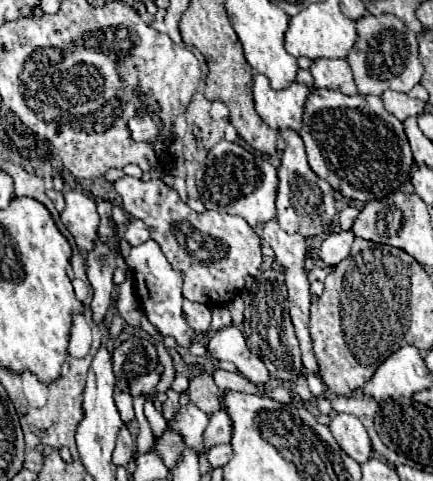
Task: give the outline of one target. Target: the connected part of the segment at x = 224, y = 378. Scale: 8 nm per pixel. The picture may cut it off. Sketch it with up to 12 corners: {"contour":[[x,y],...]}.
{"contour":[[215,370],[213,380],[219,388],[245,394],[263,394],[241,374]]}

